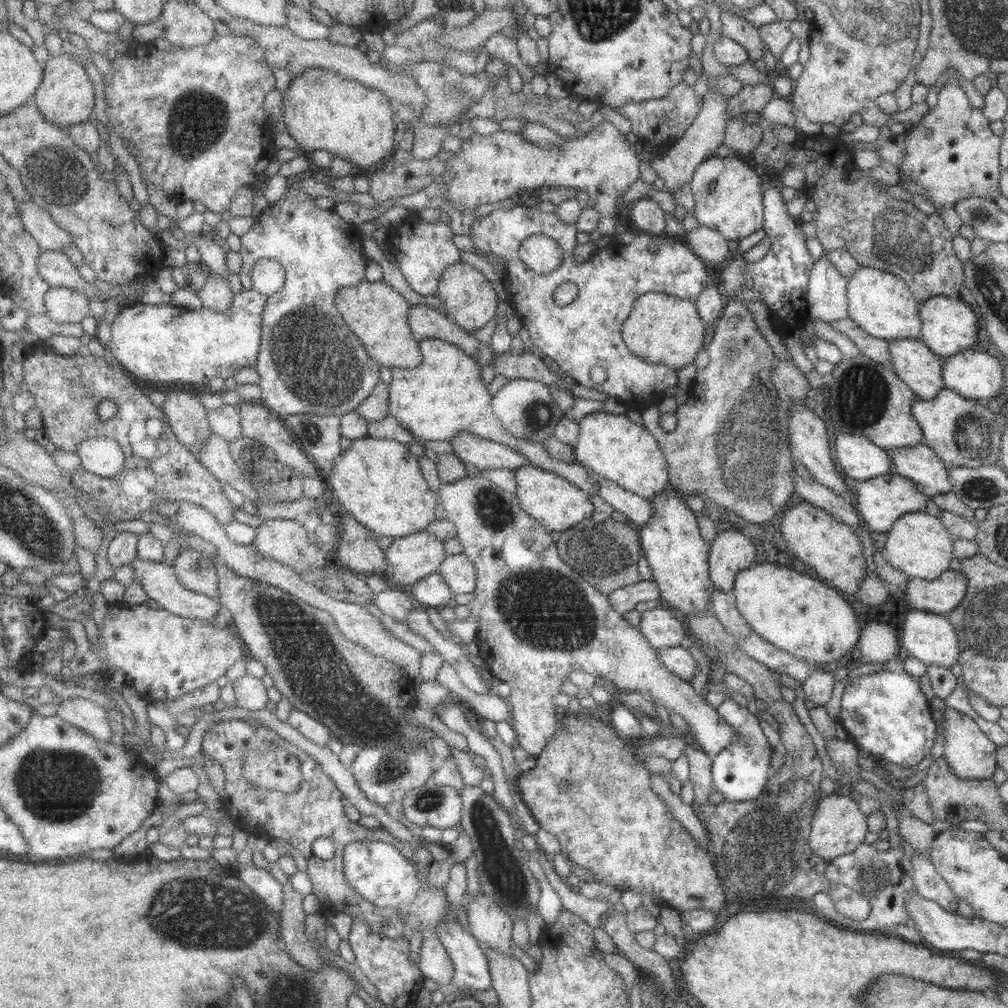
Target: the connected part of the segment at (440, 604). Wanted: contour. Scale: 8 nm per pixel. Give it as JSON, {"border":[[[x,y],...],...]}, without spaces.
{"border":[[[441,572],[422,579],[418,584],[412,586],[409,591],[412,599],[425,607],[443,609],[445,606],[454,605],[454,589]]]}

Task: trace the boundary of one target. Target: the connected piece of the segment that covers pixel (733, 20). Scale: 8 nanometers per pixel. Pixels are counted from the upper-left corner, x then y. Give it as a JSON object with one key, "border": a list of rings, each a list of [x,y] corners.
{"border":[[[728,8],[721,11],[721,34],[741,44],[750,55],[750,60],[763,60],[766,43],[761,39],[759,28],[746,19],[731,15]]]}

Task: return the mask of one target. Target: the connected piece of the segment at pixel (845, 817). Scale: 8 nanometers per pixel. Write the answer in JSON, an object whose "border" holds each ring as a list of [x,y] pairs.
{"border":[[[833,792],[818,801],[811,820],[810,847],[817,856],[829,862],[858,849],[864,843],[868,832],[867,817],[858,809],[858,801],[848,792],[842,795]]]}

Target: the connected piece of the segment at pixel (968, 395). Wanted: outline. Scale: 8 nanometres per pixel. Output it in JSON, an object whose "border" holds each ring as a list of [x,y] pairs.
{"border":[[[976,348],[942,358],[944,386],[969,400],[987,401],[1002,393],[1004,370],[996,357]]]}

